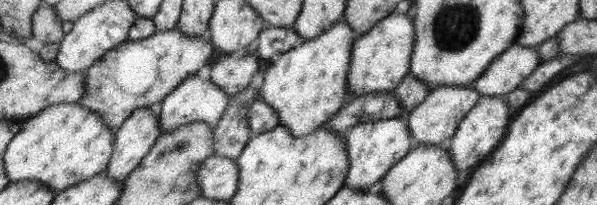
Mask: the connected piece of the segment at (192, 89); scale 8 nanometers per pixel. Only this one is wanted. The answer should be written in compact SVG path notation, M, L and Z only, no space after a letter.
M197 73L190 75L160 101L157 108L160 130L162 133L168 133L168 131L175 131L180 125L203 121L214 131L214 127L221 121L222 115L230 106L230 102L230 97L222 87L215 85L214 81L200 79Z

